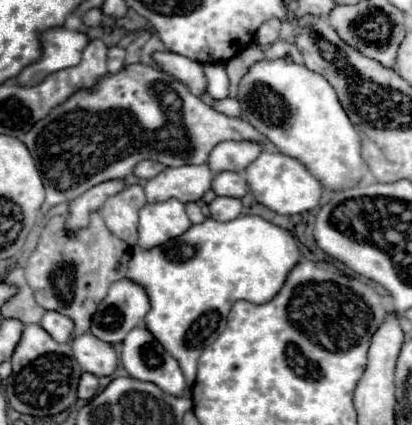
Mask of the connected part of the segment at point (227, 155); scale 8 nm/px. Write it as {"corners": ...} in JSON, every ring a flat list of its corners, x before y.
{"corners":[[224,141,222,145,216,145,210,153,208,167,212,173,222,171,244,171,258,155,262,153,262,147,252,141]]}

